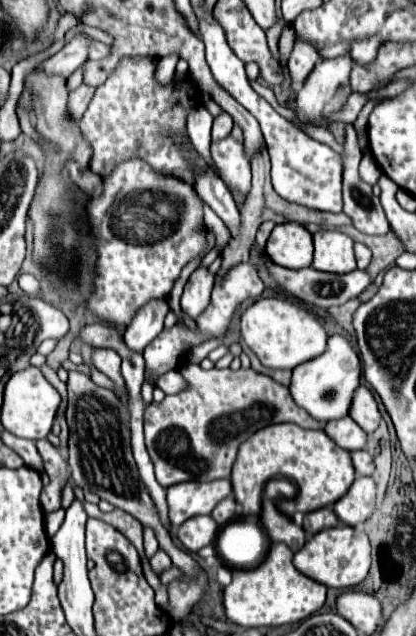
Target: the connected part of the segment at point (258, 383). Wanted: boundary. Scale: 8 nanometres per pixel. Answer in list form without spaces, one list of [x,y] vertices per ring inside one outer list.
[[[185,363],[181,375],[187,379],[189,389],[177,395],[165,395],[161,403],[151,403],[145,409],[145,445],[151,455],[155,477],[161,487],[171,487],[183,481],[215,481],[227,479],[235,463],[235,453],[241,441],[249,439],[255,431],[267,427],[269,423],[295,423],[303,429],[321,429],[321,423],[307,415],[305,409],[297,407],[289,389],[275,383],[267,375],[255,373],[253,369],[211,369],[205,371],[195,363]]]

